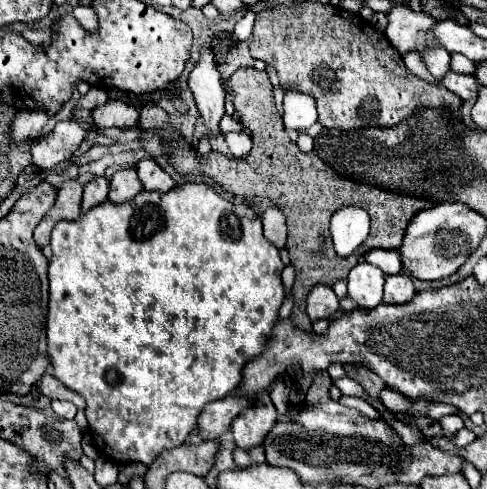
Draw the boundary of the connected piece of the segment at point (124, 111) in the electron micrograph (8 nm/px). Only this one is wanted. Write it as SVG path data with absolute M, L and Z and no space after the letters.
M108 101L102 107L92 109L92 119L96 129L106 127L132 127L138 123L138 111L132 105L126 105L124 101Z

